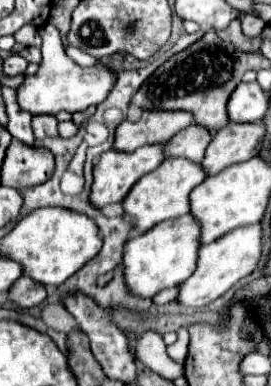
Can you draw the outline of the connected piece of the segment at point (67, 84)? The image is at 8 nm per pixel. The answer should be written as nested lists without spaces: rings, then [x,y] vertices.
[[[51,24],[41,26],[39,34],[43,38],[43,46],[41,46],[43,62],[39,64],[37,74],[27,76],[23,86],[17,90],[17,102],[23,110],[31,112],[33,116],[35,114],[57,114],[61,110],[67,110],[73,114],[73,112],[81,112],[89,106],[97,106],[99,102],[103,102],[109,96],[109,92],[117,80],[115,72],[109,66],[91,66],[91,68],[77,66],[65,54],[59,32]]]

